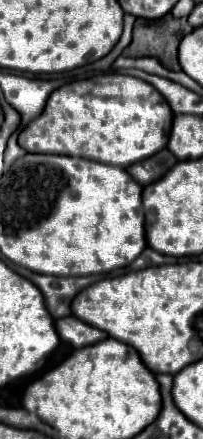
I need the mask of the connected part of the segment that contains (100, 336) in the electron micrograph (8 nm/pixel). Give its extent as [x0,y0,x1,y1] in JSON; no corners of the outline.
[55,316,109,348]

